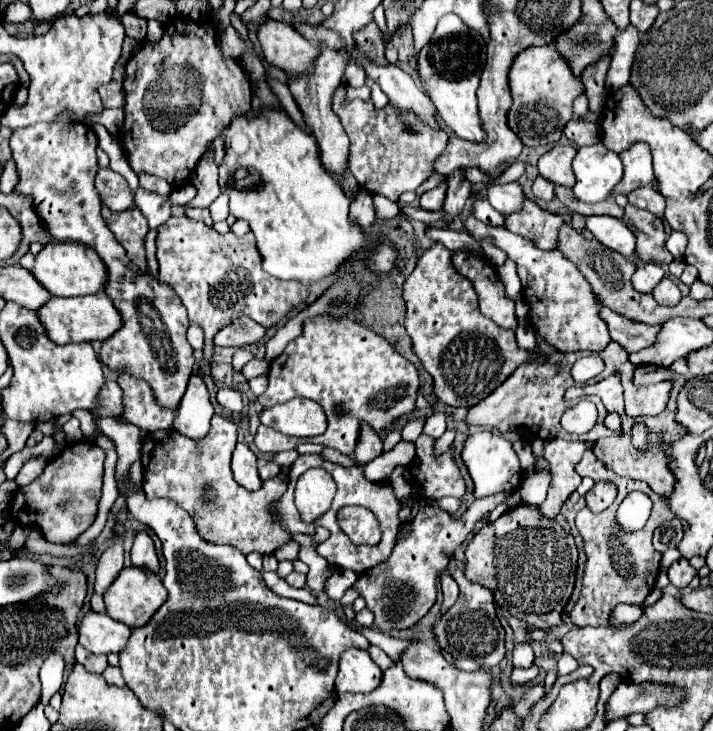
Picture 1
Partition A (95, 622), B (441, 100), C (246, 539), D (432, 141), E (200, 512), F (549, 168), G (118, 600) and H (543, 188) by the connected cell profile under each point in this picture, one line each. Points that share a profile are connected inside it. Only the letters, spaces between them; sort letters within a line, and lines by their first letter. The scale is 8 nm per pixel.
A
B
C E
D
F
G
H

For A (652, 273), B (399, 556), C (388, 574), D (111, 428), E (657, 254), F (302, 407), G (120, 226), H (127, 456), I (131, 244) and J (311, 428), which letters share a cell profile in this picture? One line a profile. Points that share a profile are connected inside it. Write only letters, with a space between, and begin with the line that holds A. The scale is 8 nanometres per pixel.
A
B C
D H
E
F J
G I

